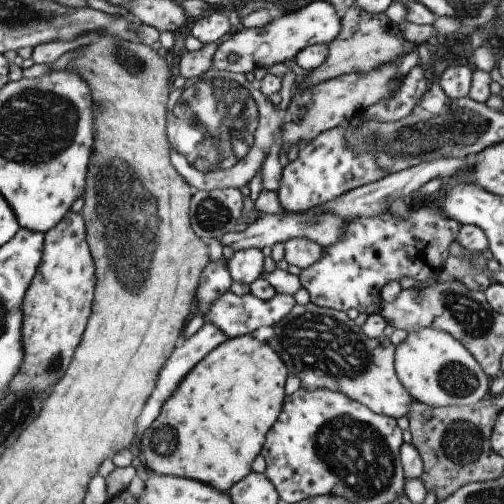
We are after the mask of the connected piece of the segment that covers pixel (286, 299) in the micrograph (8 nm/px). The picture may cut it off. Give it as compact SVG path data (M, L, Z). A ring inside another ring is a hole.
M224 292L219 298L216 298L208 308L203 317L205 323L213 323L221 332L224 332L228 338L248 335L257 330L260 326L272 326L295 306L293 296L283 293L275 293L267 300L261 300L250 292L241 296L234 295L231 292Z

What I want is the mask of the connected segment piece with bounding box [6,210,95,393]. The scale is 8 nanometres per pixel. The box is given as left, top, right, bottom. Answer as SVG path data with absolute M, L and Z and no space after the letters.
M71 210L65 212L63 218L54 227L45 231L43 236L42 255L37 270L22 298L20 337L24 355L21 366L8 384L7 392L17 390L43 392L45 390L49 393L51 386L64 375L75 347L85 330L90 313L95 286L94 262L86 243L82 214Z

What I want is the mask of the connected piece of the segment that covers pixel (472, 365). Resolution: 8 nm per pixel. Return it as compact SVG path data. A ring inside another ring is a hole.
M427 327L409 331L407 337L394 346L393 371L401 386L415 401L422 402L430 407L467 407L473 406L478 400L488 396L488 387L491 379L481 370L477 361L469 351L449 333L441 329Z

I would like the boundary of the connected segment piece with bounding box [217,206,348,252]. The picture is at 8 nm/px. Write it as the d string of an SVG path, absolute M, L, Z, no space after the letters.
M320 206L298 213L285 210L277 214L255 212L257 212L258 218L253 223L248 224L245 230L241 232L231 231L223 233L217 239L220 246L227 246L233 252L251 247L261 250L263 246L269 248L276 242L284 243L287 239L293 237L305 237L306 239L313 240L314 243L317 243L321 247L328 247L330 244L336 243L342 228L348 221L347 219L326 213Z

